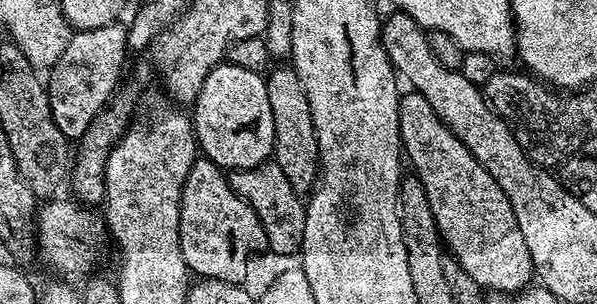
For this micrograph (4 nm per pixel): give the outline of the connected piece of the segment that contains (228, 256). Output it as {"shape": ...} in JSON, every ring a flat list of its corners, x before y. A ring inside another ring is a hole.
{"shape":[[205,159,195,161,188,171,188,179,182,188,182,202,180,203,180,251,184,255,184,263,191,274,205,279,211,277,217,281,227,281,233,285,242,285,245,277,250,273,250,260,261,249,267,248,264,227,252,211,247,201,241,201,232,191,229,176,216,163]]}

